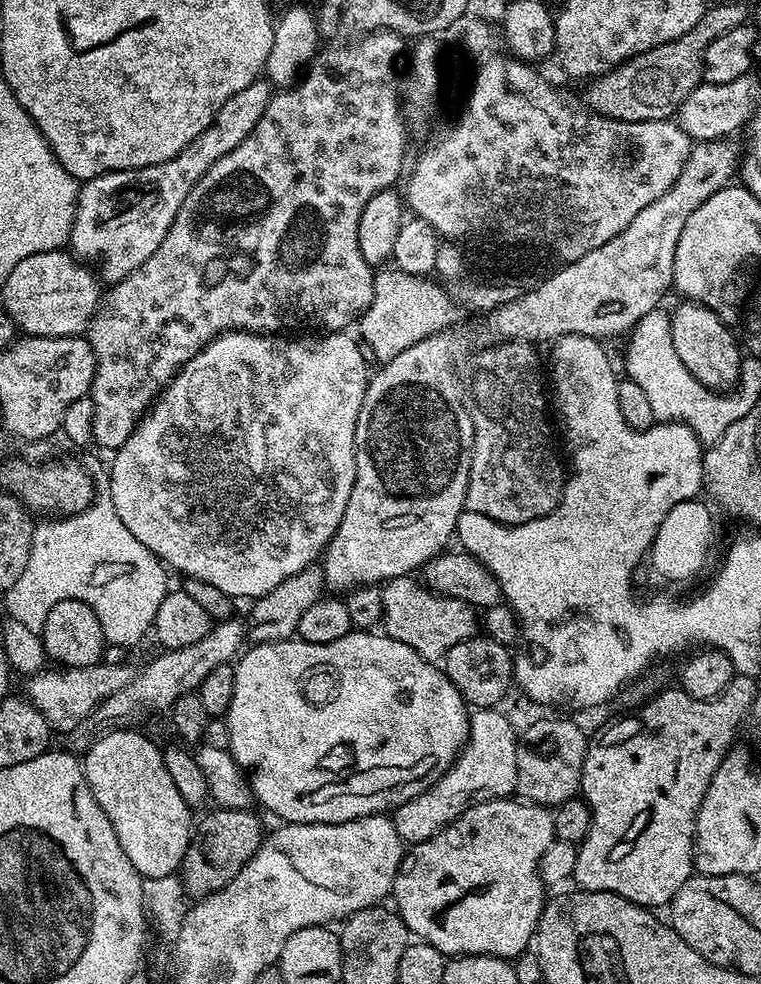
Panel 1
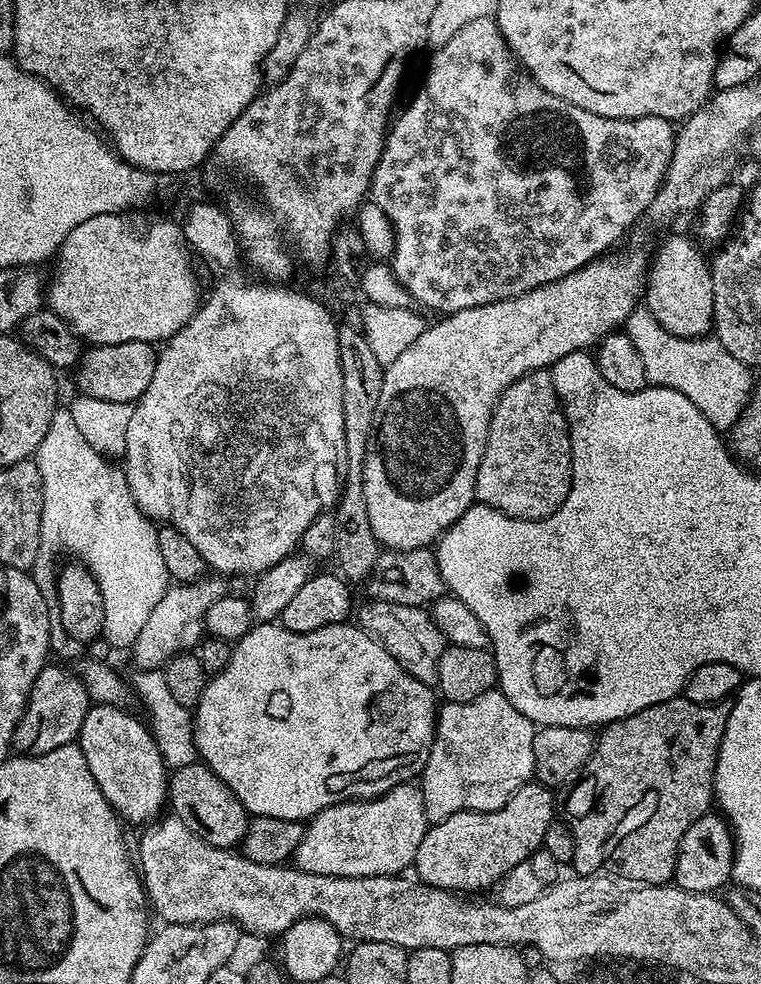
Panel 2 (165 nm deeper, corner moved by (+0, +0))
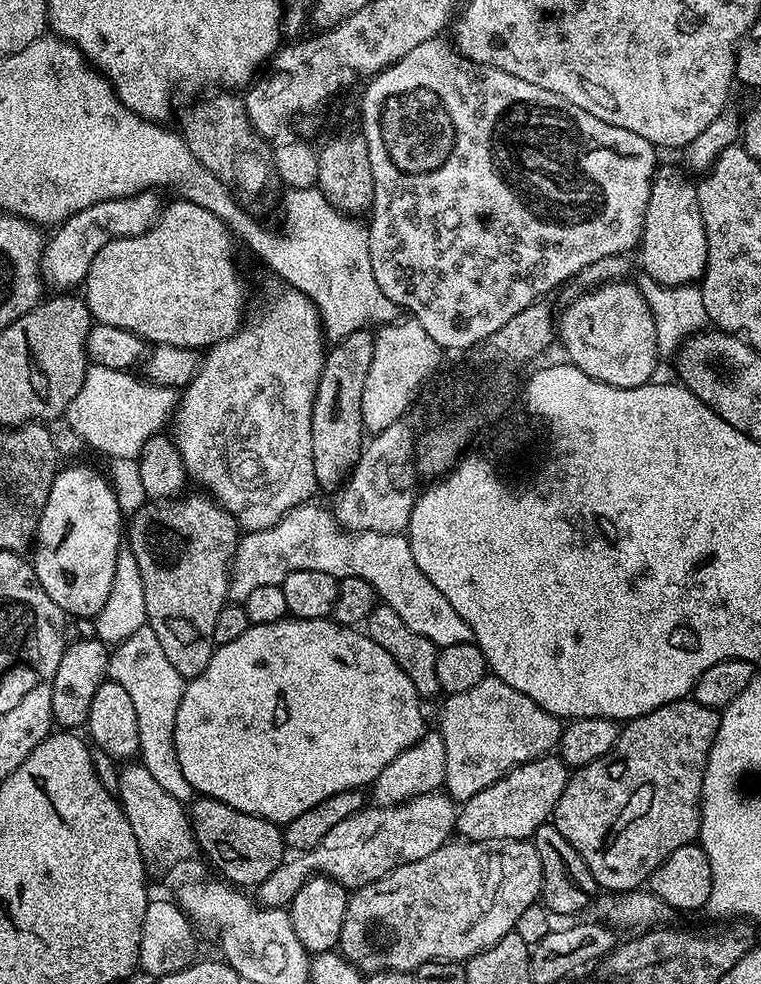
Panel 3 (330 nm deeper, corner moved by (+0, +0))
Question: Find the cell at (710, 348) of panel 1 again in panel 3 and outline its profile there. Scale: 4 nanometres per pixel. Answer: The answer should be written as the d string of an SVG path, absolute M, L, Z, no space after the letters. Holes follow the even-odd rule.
M661 167L652 182L644 229L640 232L639 252L643 275L668 288L696 284L706 270L706 230L696 197L696 184L688 184L687 178L672 168Z

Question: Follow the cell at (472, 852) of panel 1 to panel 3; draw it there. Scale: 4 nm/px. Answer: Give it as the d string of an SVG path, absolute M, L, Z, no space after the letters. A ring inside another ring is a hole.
M549 754L539 756L525 764L511 768L498 782L486 786L474 798L463 801L456 814L455 831L461 832L463 839L468 842L495 842L497 840L526 840L535 837L538 826L549 823L552 811L556 808L558 798L562 798L562 790L566 790L570 769L559 755Z

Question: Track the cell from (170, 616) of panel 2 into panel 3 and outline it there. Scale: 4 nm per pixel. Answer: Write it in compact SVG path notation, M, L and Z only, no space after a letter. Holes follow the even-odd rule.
M305 502L291 508L282 519L266 530L243 535L230 568L230 596L243 602L258 586L281 584L294 570L322 570L337 581L362 578L370 582L377 597L388 604L414 630L436 644L437 649L472 640L470 626L446 602L442 590L418 570L407 535L394 533L352 532L341 527L331 511L319 508L316 502Z

